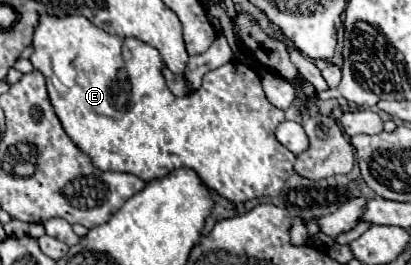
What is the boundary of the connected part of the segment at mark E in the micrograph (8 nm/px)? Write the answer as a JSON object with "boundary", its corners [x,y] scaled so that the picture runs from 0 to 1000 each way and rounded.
{"boundary":[[[100,64],[95,79],[95,102],[85,109],[85,140],[80,140],[80,170],[85,170],[85,200],[75,208],[75,238],[85,245],[85,260],[95,260],[109,298],[114,298],[114,343],[119,343],[119,374],[124,374],[124,396],[158,487],[158,502],[173,517],[173,532],[207,577],[217,585],[217,600],[226,608],[226,623],[236,638],[275,638],[275,645],[299,645],[299,653],[319,653],[319,660],[333,660],[338,675],[348,675],[353,691],[363,683],[377,683],[377,675],[392,675],[401,660],[411,660],[416,645],[436,638],[436,630],[455,630],[455,638],[470,638],[489,691],[504,706],[504,713],[518,713],[528,721],[538,743],[567,758],[567,766],[591,766],[591,758],[611,758],[611,751],[625,751],[625,743],[674,743],[684,721],[689,721],[689,698],[693,683],[718,653],[713,645],[713,615],[718,615],[718,585],[693,562],[674,517],[669,517],[669,487],[684,457],[693,457],[689,442],[689,419],[664,404],[650,366],[645,366],[645,343],[635,328],[635,291],[601,245],[591,238],[547,238],[543,253],[528,253],[509,275],[499,275],[494,291],[494,321],[489,336],[479,336],[479,351],[470,358],[455,358],[455,366],[426,366],[406,321],[401,321],[401,298],[392,291],[392,260],[397,260],[397,223],[387,215],[387,192],[377,177],[363,177],[353,170],[348,155],[338,147],[319,147],[319,140],[290,140],[290,132],[265,132],[255,125],[251,109],[236,109],[217,72],[207,64]]]}

